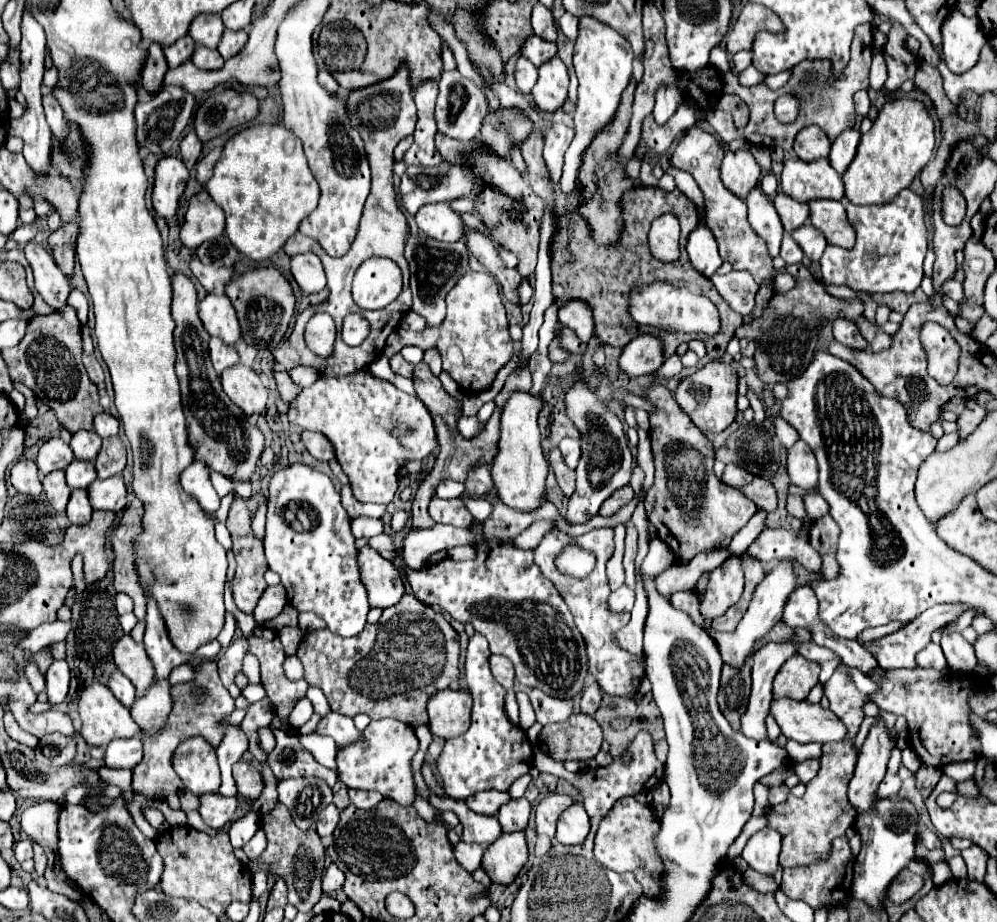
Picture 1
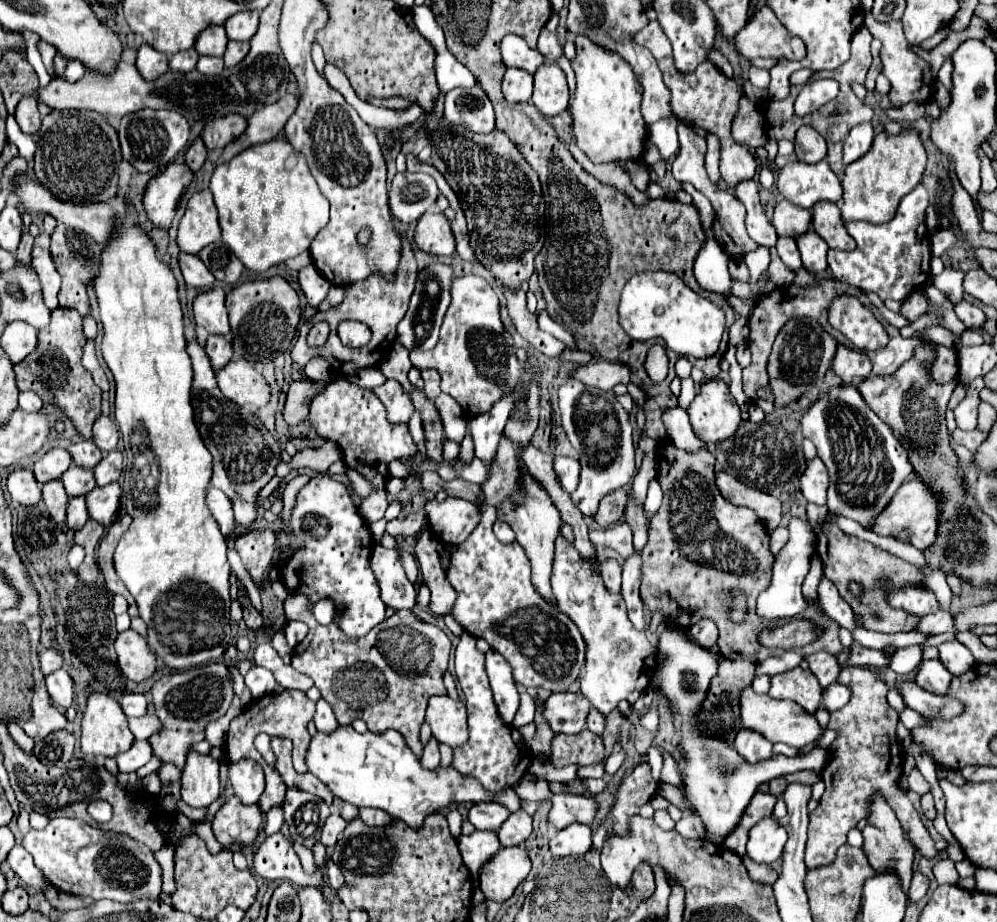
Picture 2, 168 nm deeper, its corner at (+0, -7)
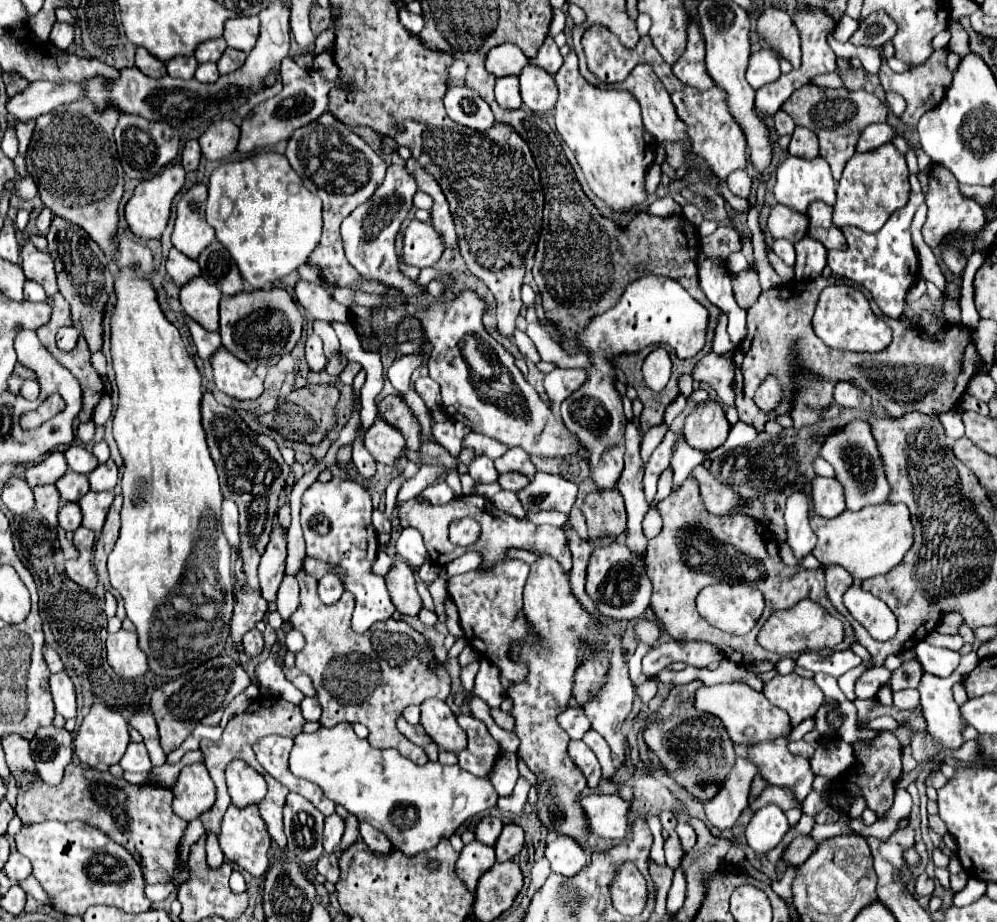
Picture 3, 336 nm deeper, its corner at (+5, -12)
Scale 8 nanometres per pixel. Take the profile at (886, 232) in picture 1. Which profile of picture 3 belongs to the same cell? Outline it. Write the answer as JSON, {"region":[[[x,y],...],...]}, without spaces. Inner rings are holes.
{"region":[[[917,175],[909,177],[911,181],[911,197],[909,203],[895,211],[887,223],[881,227],[879,233],[865,233],[857,227],[843,227],[841,231],[847,237],[847,249],[845,251],[829,251],[827,257],[827,265],[831,267],[831,271],[837,277],[855,281],[857,285],[863,285],[871,295],[873,301],[879,305],[879,309],[889,315],[889,317],[899,317],[905,309],[905,295],[911,289],[913,283],[917,283],[919,279],[919,259],[917,259],[917,251],[913,249],[911,243],[911,221],[913,215],[917,211],[917,207],[925,201],[923,199],[923,191],[921,191],[921,183],[917,179]]]}

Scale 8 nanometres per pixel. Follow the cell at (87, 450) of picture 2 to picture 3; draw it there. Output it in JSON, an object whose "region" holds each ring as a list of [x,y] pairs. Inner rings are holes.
{"region":[[[69,445],[65,449],[65,459],[71,471],[77,471],[83,475],[91,473],[99,465],[97,457],[91,451],[87,451],[83,445]]]}

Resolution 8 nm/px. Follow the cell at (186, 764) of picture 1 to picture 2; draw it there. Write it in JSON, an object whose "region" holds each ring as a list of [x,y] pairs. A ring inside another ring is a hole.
{"region":[[[190,752],[182,770],[182,800],[194,808],[210,806],[222,792],[220,764],[210,754]]]}

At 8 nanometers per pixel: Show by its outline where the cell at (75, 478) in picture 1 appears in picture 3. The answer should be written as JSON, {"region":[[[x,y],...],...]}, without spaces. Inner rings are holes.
{"region":[[[67,471],[67,473],[55,483],[55,487],[59,489],[63,501],[79,501],[79,499],[89,491],[89,481],[87,481],[87,475]]]}

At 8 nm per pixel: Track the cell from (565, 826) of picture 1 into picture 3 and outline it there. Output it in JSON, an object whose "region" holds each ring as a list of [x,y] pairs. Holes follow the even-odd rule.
{"region":[[[559,835],[547,845],[545,857],[551,863],[551,871],[563,877],[573,877],[587,865],[587,853],[567,835]]]}

